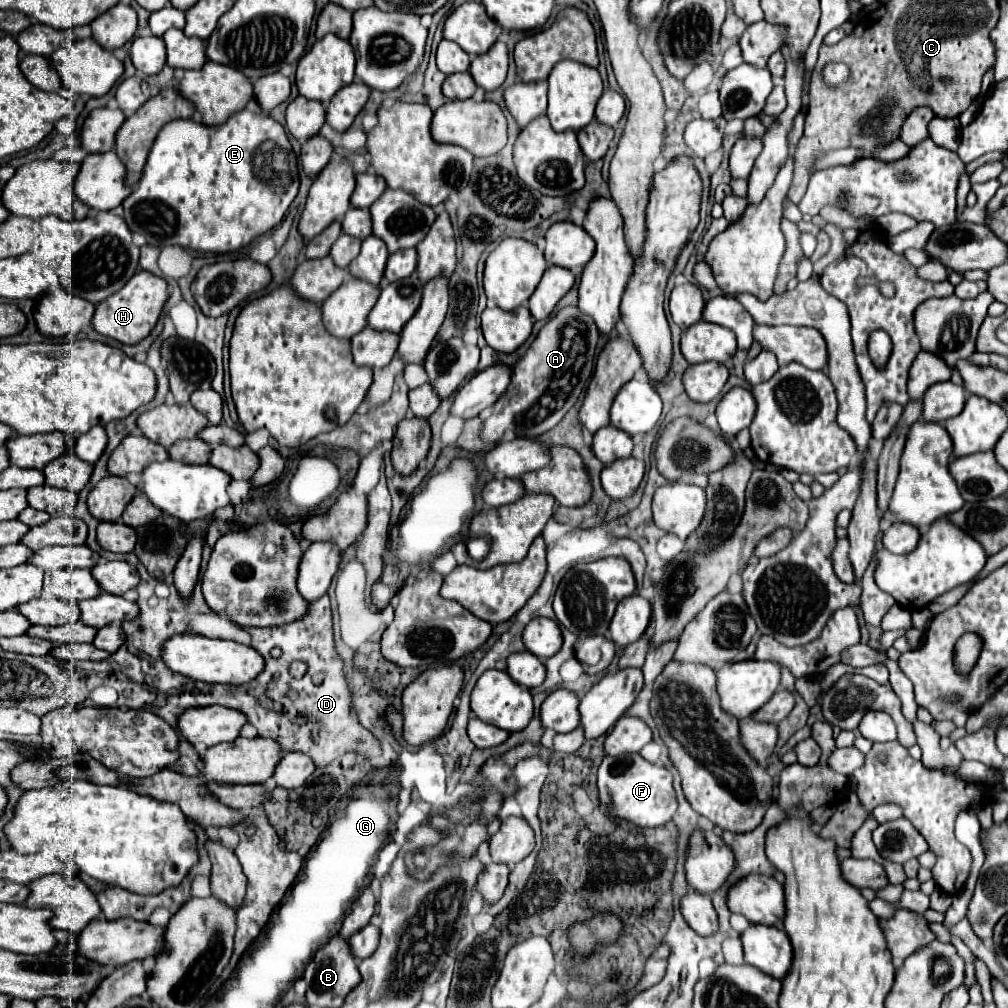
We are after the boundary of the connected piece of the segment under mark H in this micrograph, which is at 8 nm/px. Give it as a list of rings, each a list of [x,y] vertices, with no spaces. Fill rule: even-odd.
[[[140,270],[128,280],[128,284],[122,290],[114,292],[112,296],[108,296],[106,300],[102,300],[96,306],[96,312],[92,318],[92,328],[98,334],[114,338],[122,344],[136,344],[150,334],[150,330],[154,328],[154,324],[160,318],[160,312],[162,312],[162,306],[166,300],[168,300],[168,284],[162,278],[158,278],[146,270]]]

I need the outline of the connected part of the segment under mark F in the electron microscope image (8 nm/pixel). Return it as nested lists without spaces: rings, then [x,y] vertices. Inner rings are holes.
[[[640,754],[606,756],[598,768],[600,810],[620,816],[642,828],[654,828],[670,822],[676,814],[678,802],[672,788],[672,774],[660,766],[644,760]]]

